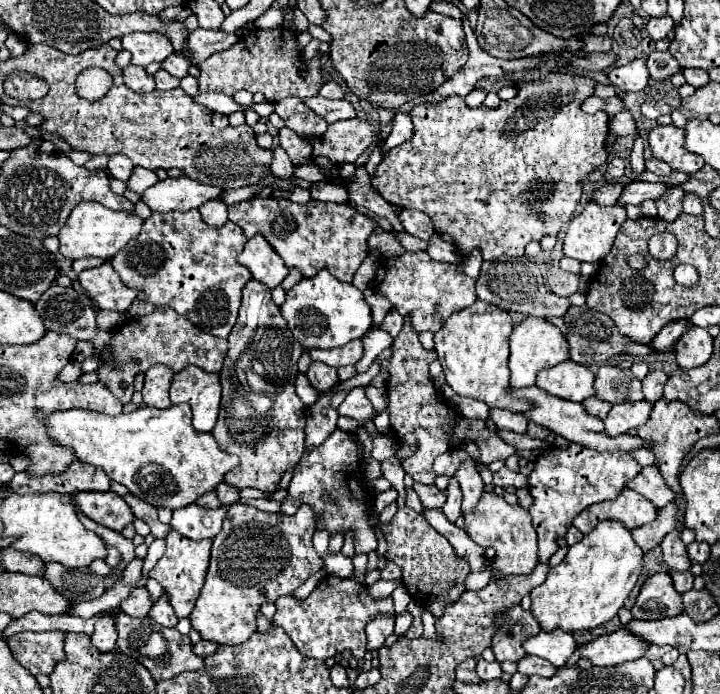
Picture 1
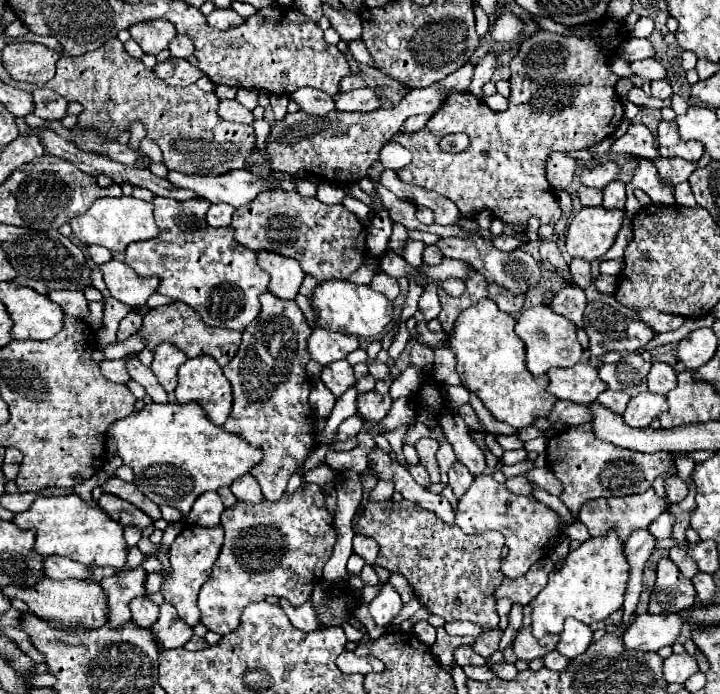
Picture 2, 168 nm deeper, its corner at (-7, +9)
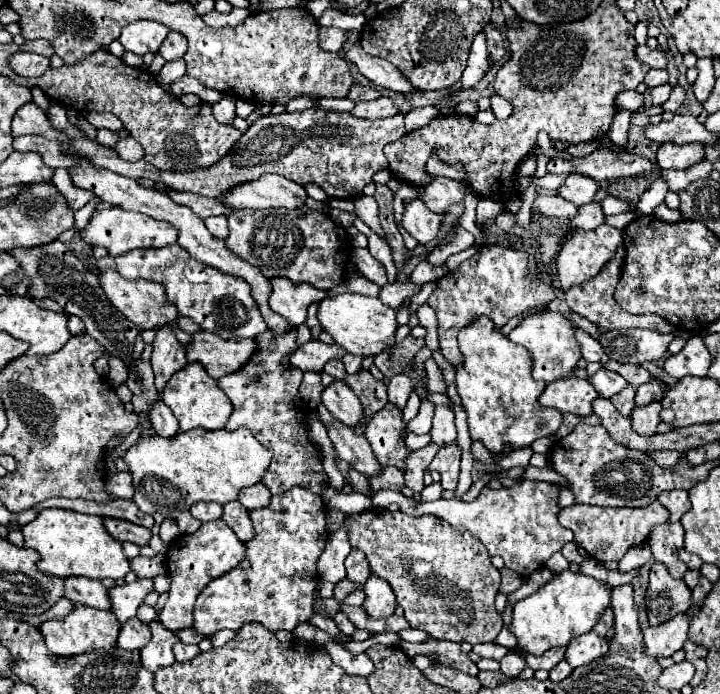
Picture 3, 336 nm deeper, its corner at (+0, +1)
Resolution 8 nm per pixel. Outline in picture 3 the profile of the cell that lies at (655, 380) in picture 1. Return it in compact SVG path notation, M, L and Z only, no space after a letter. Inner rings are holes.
M651 378L649 382L645 382L637 388L635 404L647 406L653 400L663 400L663 396L665 396L665 382L661 378Z

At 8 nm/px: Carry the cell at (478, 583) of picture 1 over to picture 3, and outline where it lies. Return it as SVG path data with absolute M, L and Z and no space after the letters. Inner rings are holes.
M521 480L513 488L491 490L483 488L479 496L471 502L463 500L435 500L435 502L419 502L417 498L409 498L395 490L379 490L373 494L373 506L387 508L389 504L397 504L409 516L433 514L443 518L453 528L463 528L479 538L491 556L501 556L505 560L505 568L517 572L521 578L533 574L535 570L543 568L545 562L559 552L567 542L573 540L573 532L563 528L557 520L557 492L559 488L549 482L533 482Z

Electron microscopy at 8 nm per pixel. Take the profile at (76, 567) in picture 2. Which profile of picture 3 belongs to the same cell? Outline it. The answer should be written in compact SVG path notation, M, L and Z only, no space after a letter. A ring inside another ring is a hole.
M63 578L63 582L65 582L63 598L101 610L111 608L107 600L107 588L101 582L89 578Z

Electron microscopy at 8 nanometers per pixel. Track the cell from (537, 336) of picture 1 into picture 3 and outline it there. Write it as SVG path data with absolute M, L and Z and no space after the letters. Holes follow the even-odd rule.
M545 310L545 312L539 312L539 314L525 318L517 328L513 328L509 332L507 338L529 350L529 354L533 358L533 372L531 374L533 374L535 380L553 382L553 380L569 376L571 370L575 368L577 360L581 358L579 344L577 344L573 332L575 332L573 324L563 314Z

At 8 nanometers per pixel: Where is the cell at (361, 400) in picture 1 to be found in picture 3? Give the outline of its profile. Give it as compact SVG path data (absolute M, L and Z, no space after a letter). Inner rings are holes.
M393 404L381 408L365 424L363 436L369 440L381 466L397 466L401 470L405 468L405 456L409 454L409 450L401 440L403 432L405 424L401 422L401 410Z

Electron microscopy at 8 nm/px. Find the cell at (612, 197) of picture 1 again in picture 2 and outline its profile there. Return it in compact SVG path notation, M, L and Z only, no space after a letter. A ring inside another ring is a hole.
M578 186L576 196L582 206L600 206L602 190L588 190L588 186Z

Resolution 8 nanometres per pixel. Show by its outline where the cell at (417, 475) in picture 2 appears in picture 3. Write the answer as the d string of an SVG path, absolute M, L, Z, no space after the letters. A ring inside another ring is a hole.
M387 466L387 468L383 468L381 476L369 478L369 482L371 482L371 488L375 492L381 490L381 488L389 488L389 490L401 492L405 488L405 472L397 470L395 466Z

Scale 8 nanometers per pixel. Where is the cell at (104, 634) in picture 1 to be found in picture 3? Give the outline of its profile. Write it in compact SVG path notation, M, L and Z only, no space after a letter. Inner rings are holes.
M135 580L133 584L121 584L109 588L109 602L111 612L117 616L119 624L133 618L137 614L137 608L143 604L143 598L153 592L151 580Z

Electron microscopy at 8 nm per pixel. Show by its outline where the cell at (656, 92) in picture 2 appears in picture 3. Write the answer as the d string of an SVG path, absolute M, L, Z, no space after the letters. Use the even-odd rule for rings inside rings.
M663 84L663 86L659 86L659 88L653 88L653 90L651 90L651 102L653 102L655 106L663 104L663 102L669 98L669 92L671 92L671 86L669 86L669 84Z

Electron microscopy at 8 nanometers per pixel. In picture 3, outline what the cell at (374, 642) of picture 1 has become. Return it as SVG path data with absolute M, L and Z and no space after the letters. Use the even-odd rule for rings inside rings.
M371 576L365 582L365 602L363 602L365 612L371 618L389 618L395 612L395 606L397 602L391 586L385 580Z

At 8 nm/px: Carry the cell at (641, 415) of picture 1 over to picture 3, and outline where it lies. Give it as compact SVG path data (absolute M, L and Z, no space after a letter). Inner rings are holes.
M659 402L641 406L641 408L635 406L633 412L631 412L631 426L633 426L633 430L637 434L641 434L641 436L655 434L657 432L657 424L661 422L659 412L661 412L661 404Z

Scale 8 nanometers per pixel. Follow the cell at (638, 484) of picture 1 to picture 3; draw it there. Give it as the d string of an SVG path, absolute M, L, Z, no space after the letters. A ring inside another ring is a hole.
M665 490L659 494L657 500L669 510L669 514L671 514L669 522L677 522L685 514L685 504L687 504L687 510L691 506L689 494L685 490Z

